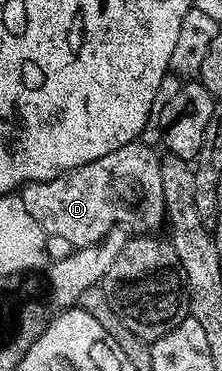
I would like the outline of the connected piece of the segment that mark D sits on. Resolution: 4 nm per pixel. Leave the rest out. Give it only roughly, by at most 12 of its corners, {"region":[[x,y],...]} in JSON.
{"region":[[141,143],[18,196],[49,238],[96,245],[140,201],[165,224],[160,157]]}

